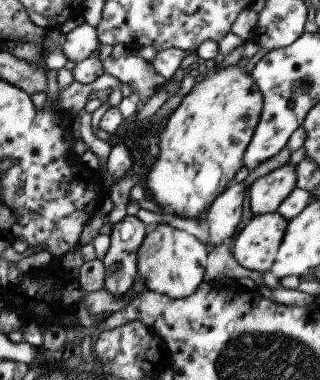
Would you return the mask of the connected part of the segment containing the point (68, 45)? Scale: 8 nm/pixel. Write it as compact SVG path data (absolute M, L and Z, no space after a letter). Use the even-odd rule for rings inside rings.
M86 22L77 26L60 43L70 66L86 60L100 46L97 30Z

